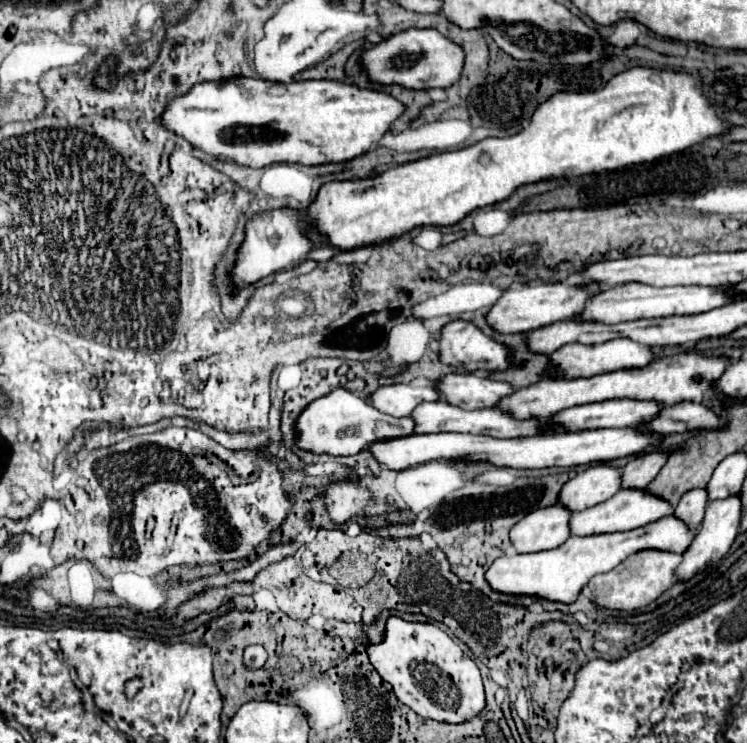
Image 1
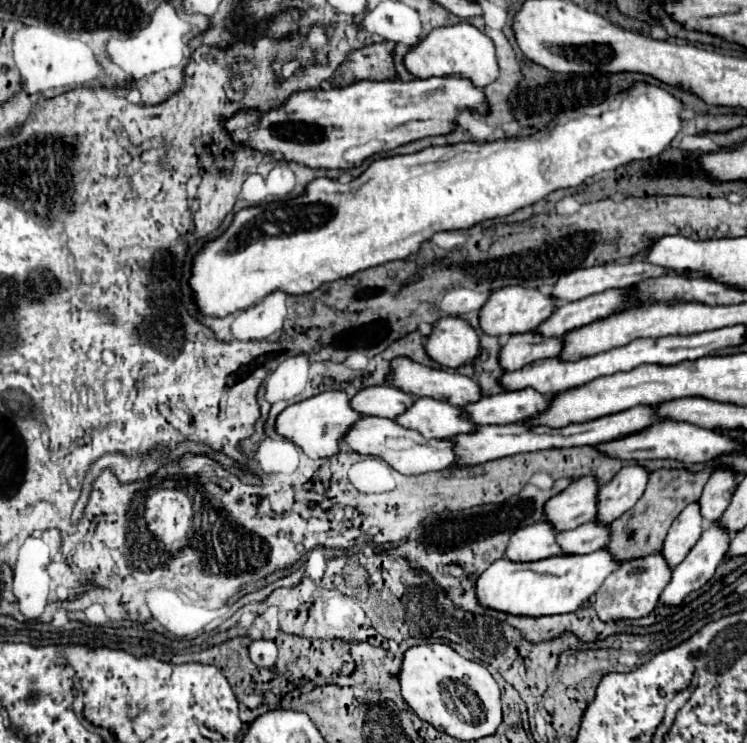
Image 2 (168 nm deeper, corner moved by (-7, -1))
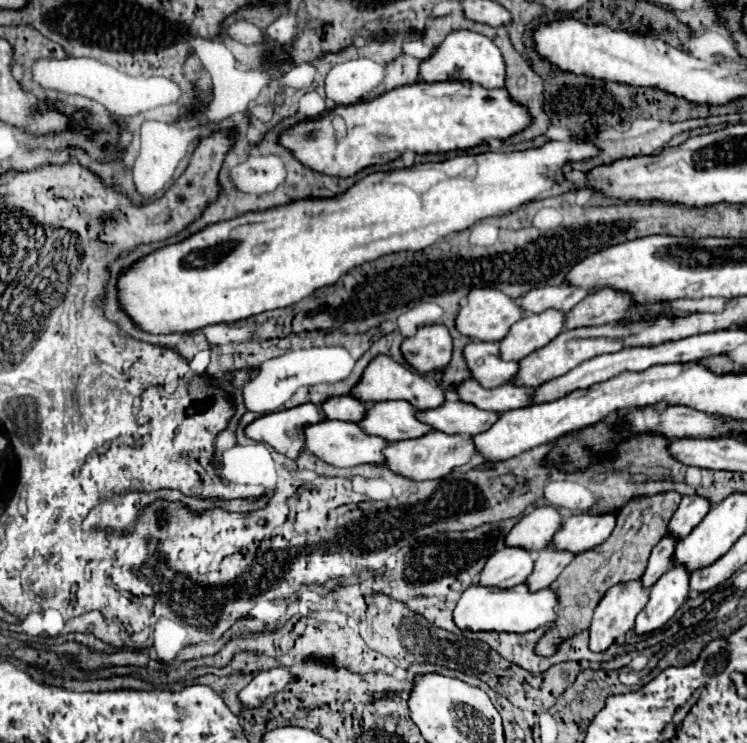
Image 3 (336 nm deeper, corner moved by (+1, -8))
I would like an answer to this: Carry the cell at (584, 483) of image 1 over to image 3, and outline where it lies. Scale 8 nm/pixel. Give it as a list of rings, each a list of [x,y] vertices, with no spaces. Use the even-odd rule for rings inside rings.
[[[542,506],[530,510],[506,536],[508,546],[522,546],[530,552],[538,552],[552,544],[554,534],[562,530],[562,514],[554,506]]]

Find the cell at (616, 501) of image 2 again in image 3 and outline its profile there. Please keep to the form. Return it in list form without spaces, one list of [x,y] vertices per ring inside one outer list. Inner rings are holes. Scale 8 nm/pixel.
[[[618,510],[604,514],[574,514],[564,520],[564,528],[556,534],[552,542],[554,548],[564,548],[570,552],[584,552],[602,544],[616,526]]]

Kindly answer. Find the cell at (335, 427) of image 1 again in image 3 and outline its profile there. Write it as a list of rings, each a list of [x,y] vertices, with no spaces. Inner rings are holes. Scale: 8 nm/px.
[[[308,402],[290,410],[280,410],[256,418],[246,428],[246,436],[272,446],[290,460],[296,460],[306,444],[304,428],[324,420],[326,418],[322,414],[322,408],[318,404]]]

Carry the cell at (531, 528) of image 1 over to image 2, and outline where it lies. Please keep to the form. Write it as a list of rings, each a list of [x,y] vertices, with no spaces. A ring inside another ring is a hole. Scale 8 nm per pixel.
[[[540,521],[518,529],[506,547],[508,561],[540,561],[560,553],[556,543],[556,531],[550,523]]]

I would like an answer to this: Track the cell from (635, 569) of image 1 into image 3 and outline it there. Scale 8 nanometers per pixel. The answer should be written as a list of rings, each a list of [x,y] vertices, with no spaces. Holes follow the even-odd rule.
[[[630,580],[614,584],[594,610],[590,624],[590,648],[592,652],[606,650],[612,640],[634,628],[636,616],[648,604],[648,590],[642,580]]]

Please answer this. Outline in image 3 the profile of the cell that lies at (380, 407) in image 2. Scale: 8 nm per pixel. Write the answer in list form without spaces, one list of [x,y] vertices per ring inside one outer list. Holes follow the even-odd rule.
[[[334,396],[322,404],[324,416],[328,420],[344,420],[344,422],[360,422],[368,412],[368,404],[360,402],[354,396]]]

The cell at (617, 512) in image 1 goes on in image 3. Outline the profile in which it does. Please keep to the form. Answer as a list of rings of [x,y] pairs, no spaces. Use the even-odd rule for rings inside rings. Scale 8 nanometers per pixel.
[[[554,546],[542,548],[536,554],[536,568],[534,568],[532,576],[528,576],[526,584],[532,588],[532,592],[550,586],[574,558],[576,558],[576,554],[572,554],[568,550],[560,552]]]

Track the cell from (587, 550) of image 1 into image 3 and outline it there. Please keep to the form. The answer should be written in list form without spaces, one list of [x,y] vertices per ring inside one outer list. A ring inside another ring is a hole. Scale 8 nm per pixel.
[[[472,584],[464,590],[462,598],[454,610],[454,622],[458,628],[468,630],[496,630],[496,632],[530,632],[538,626],[550,626],[556,620],[558,592],[552,588],[544,588],[538,592],[530,592],[526,584],[518,584],[512,588],[498,586],[480,586]]]

